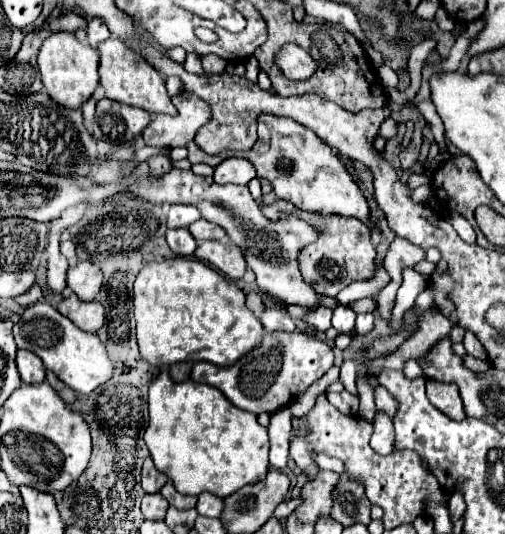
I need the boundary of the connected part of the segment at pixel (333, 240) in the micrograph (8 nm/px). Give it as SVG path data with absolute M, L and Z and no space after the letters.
M277 200L265 208L265 214L269 218L275 218L277 212L287 210L295 216L303 218L305 222L317 226L321 230L321 236L317 242L305 246L299 252L299 270L305 278L305 282L313 284L315 292L321 296L335 298L347 284L355 280L371 278L375 272L375 246L369 242L369 226L365 222L359 222L357 218L347 218L339 214L311 214L307 210L299 210L297 206L291 206L291 202Z

